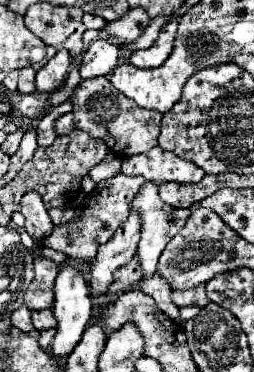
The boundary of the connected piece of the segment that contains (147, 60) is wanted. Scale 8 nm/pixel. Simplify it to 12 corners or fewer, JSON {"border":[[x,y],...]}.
{"border":[[176,20],[162,28],[152,48],[130,54],[130,64],[156,68],[174,48]]}

